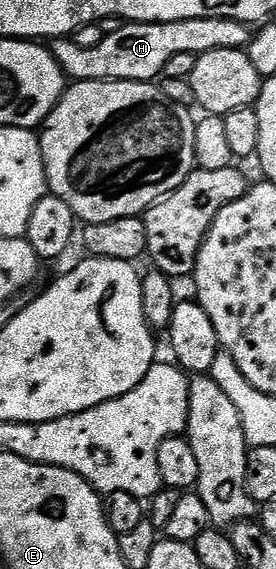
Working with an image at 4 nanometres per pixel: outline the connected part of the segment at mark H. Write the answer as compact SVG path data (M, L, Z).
M195 17L170 23L134 23L121 25L118 31L110 30L91 49L82 49L75 45L71 37L52 40L51 50L57 63L65 70L70 80L99 81L100 79L118 79L119 81L139 81L148 83L156 80L164 72L167 61L178 53L191 53L199 56L211 53L215 49L248 48L251 38L251 27L234 19L223 17Z

